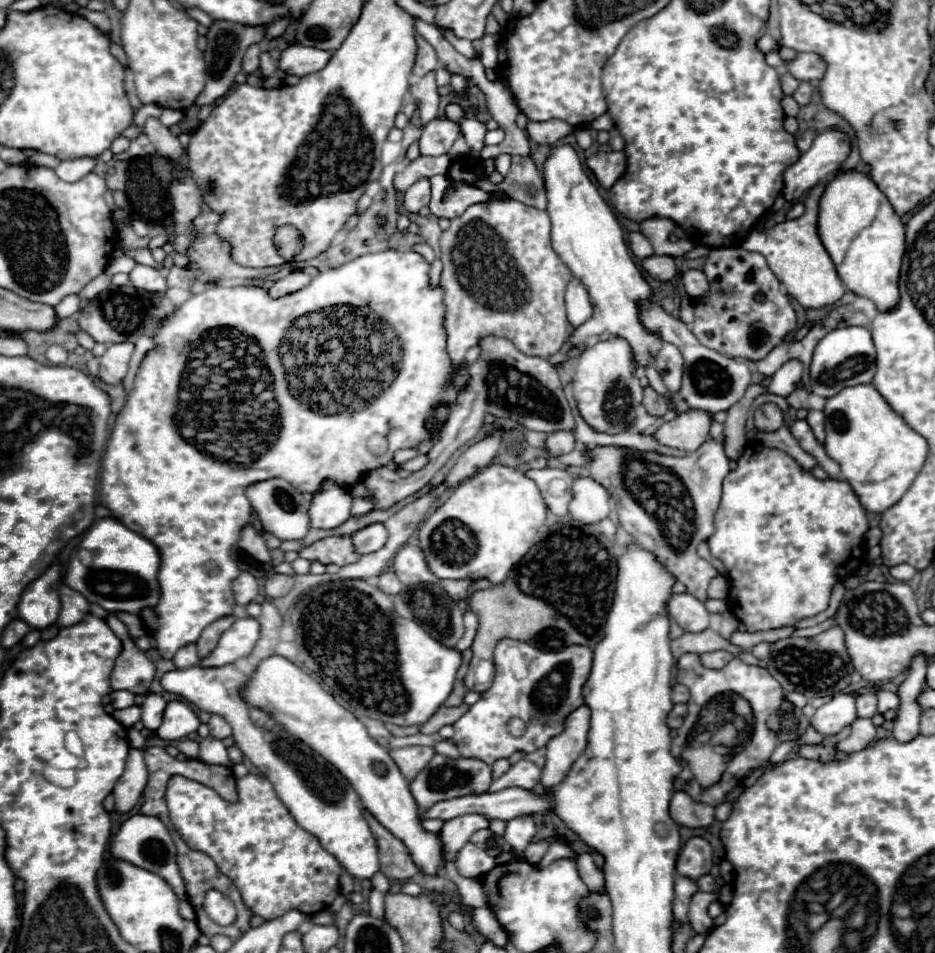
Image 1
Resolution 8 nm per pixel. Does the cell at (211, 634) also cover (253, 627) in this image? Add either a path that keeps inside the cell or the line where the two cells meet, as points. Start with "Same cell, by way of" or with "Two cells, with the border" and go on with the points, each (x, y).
Two cells, with the border (201, 660), (205, 659), (216, 648), (216, 645), (218, 644), (220, 637), (232, 626), (232, 623), (234, 623), (236, 616)

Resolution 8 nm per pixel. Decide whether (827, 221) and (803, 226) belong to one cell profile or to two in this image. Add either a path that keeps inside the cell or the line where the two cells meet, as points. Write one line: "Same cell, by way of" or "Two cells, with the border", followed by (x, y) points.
Two cells, with the border (827, 182), (826, 190), (820, 199), (818, 231), (826, 251), (828, 251), (834, 262), (838, 277), (846, 286), (848, 294)

